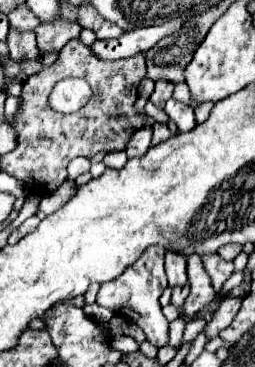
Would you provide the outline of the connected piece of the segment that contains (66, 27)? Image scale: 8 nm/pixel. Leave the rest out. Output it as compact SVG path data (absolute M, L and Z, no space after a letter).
M62 16L52 22L40 22L40 26L34 30L40 54L60 50L68 40L72 40L74 36L80 36L80 30L82 28L76 22L70 22Z

